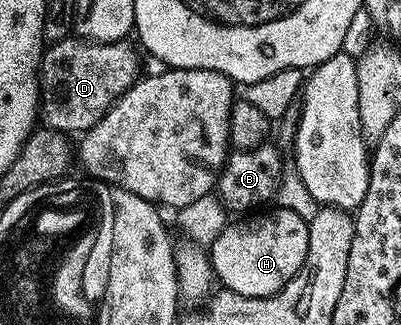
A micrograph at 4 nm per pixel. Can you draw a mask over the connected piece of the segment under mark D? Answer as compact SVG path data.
M81 38L50 44L38 63L38 110L41 123L63 134L87 132L139 79L138 60L128 45L126 42L95 44Z

